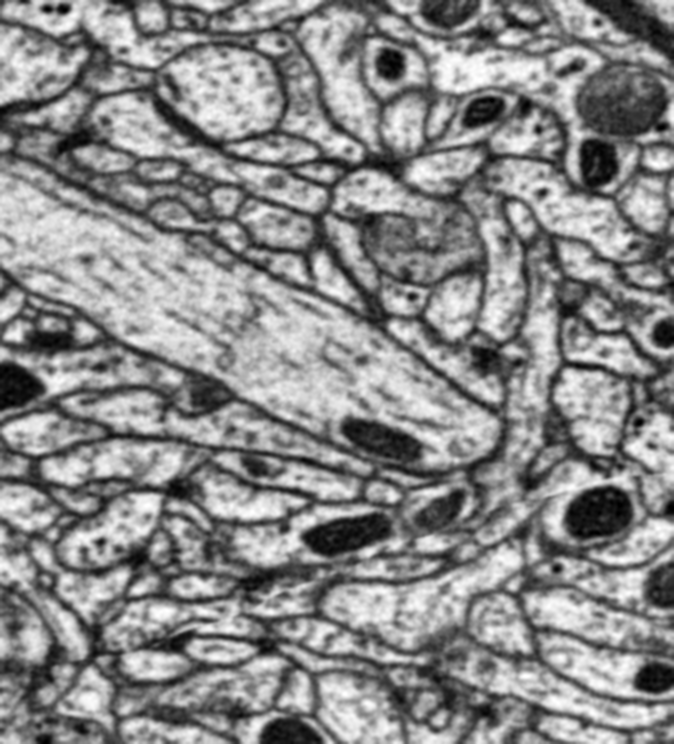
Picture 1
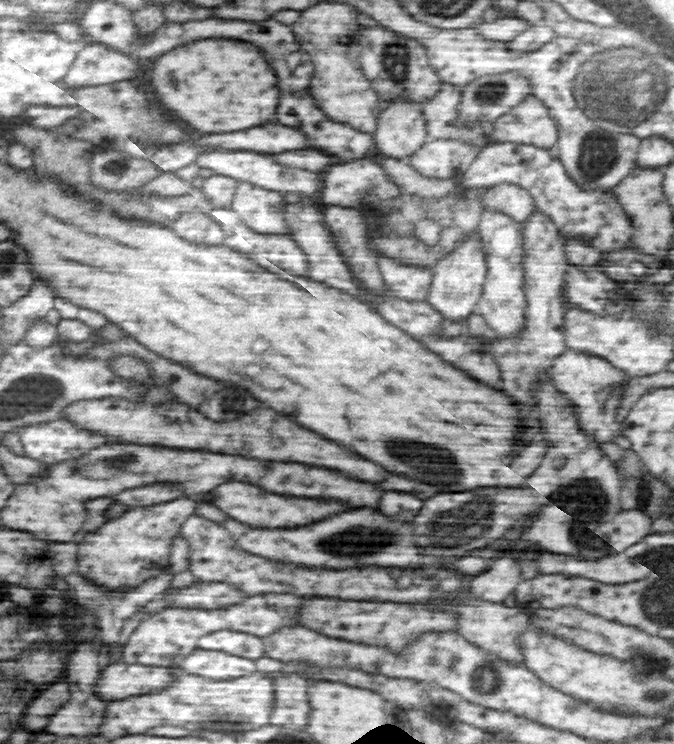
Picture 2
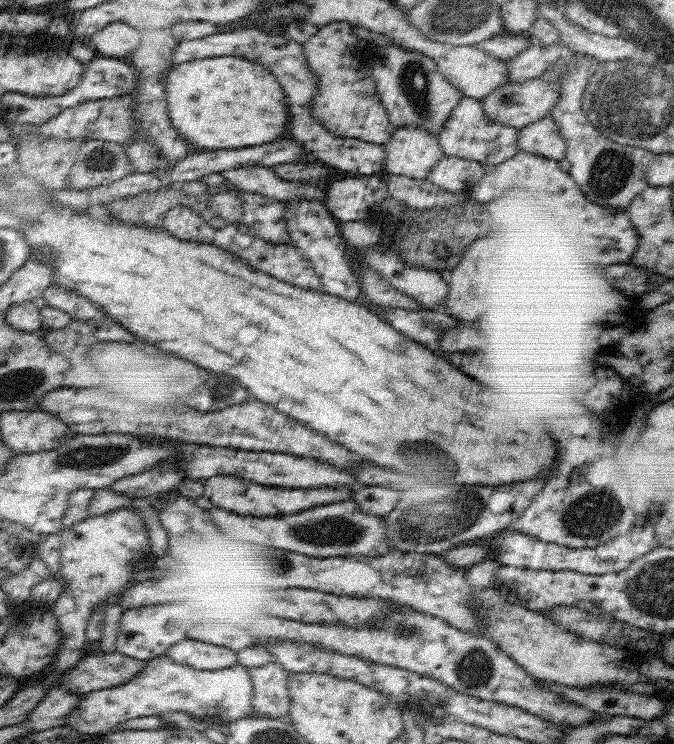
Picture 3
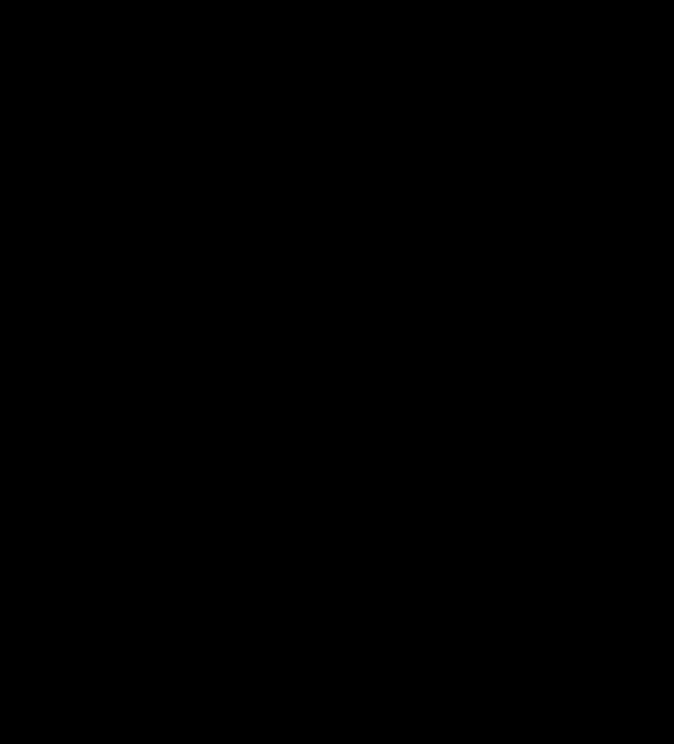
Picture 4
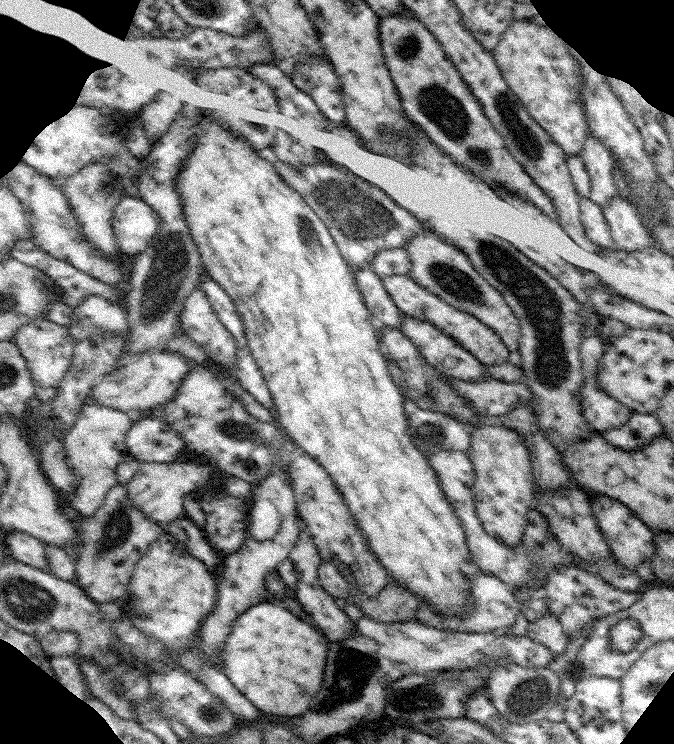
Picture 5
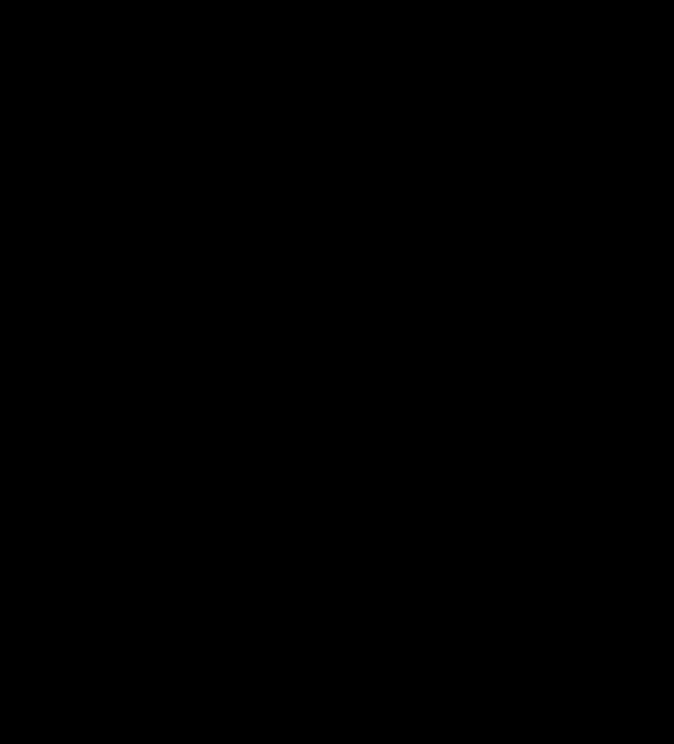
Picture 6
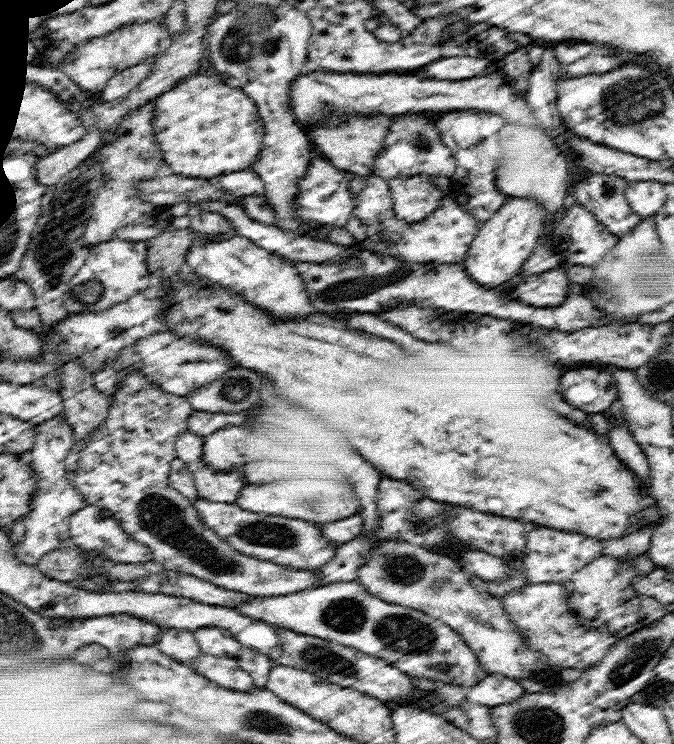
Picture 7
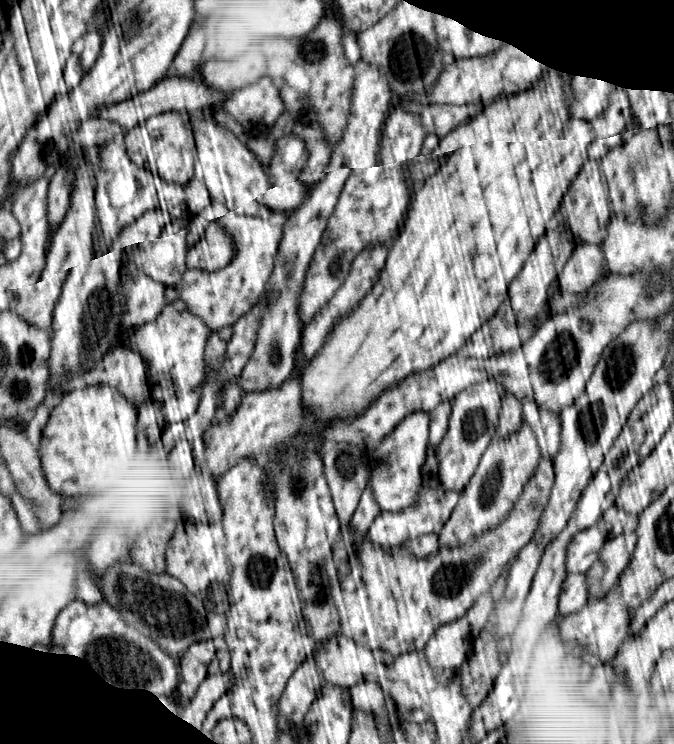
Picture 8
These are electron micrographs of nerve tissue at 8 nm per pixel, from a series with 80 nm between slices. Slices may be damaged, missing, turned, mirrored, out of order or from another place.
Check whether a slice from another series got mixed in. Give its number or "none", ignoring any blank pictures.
none

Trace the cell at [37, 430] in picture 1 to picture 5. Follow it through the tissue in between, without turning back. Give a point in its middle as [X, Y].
[630, 538]

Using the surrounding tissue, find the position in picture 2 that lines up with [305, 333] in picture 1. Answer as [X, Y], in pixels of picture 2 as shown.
[331, 340]

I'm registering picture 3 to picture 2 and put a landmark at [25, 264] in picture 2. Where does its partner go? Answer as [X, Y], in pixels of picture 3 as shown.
[12, 253]

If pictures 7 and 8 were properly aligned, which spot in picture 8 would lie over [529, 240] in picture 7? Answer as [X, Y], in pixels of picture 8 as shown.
[241, 157]

